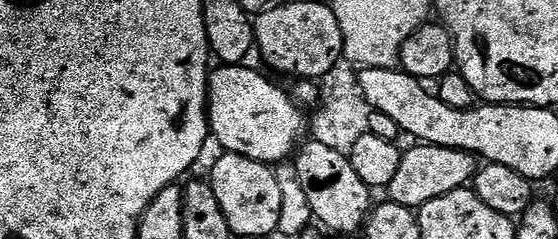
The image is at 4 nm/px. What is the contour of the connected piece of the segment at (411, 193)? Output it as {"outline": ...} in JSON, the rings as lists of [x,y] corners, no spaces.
{"outline":[[[432,143],[411,146],[415,147],[403,151],[401,169],[397,169],[397,177],[393,177],[385,189],[386,198],[390,202],[418,209],[437,197],[445,197],[445,193],[464,190],[474,180],[477,159],[469,152],[445,149]]]}

